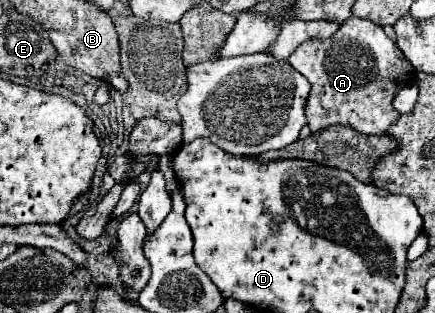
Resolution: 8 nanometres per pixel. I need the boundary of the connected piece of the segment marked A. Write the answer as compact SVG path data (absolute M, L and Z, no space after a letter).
M360 17L346 19L328 39L300 43L288 63L312 85L306 103L306 119L312 131L342 123L366 135L384 135L400 119L392 105L394 95L416 79L416 69L384 29Z

